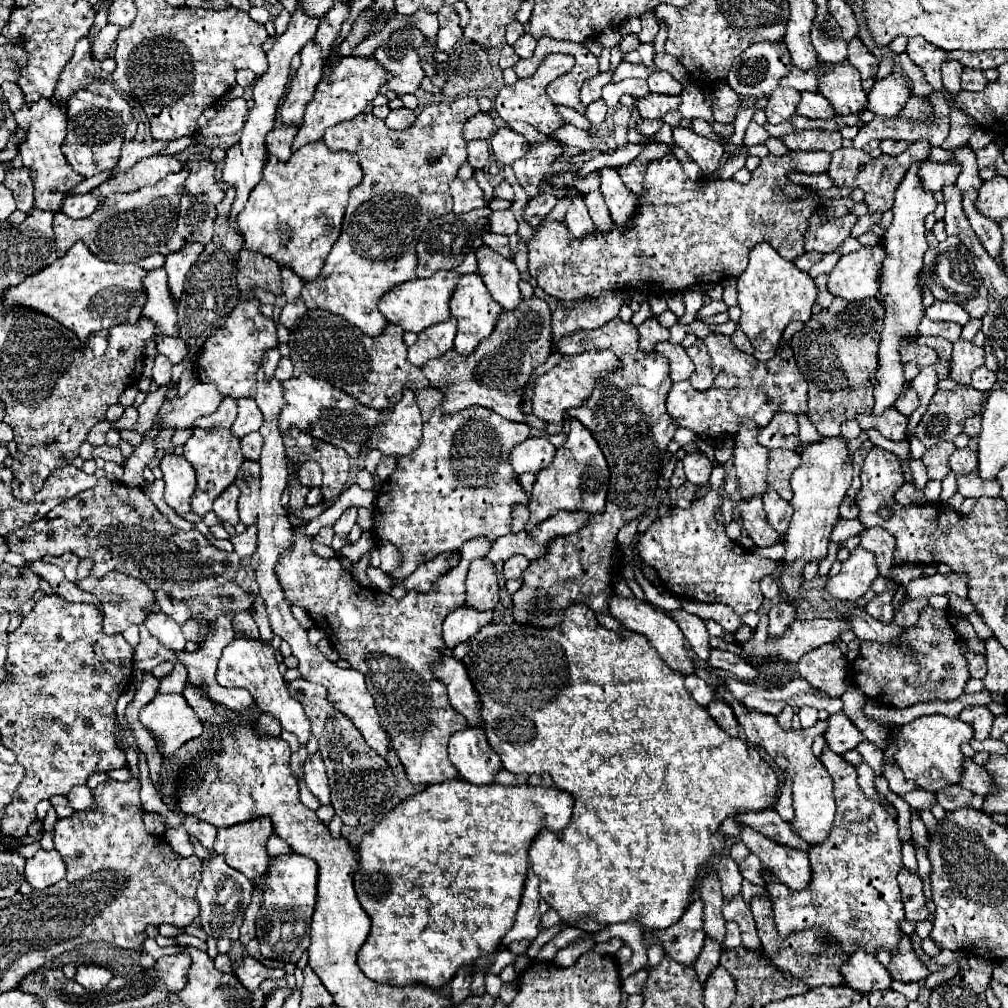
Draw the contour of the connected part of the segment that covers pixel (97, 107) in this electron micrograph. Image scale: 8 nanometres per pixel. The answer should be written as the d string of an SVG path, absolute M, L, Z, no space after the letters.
M95 78L89 88L77 90L67 102L67 136L61 146L73 170L85 178L117 166L125 126L131 120L131 106L113 88L109 78Z

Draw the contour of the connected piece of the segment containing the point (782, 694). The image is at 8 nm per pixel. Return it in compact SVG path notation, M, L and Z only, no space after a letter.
M727 678L727 688L737 696L747 708L755 708L767 714L779 714L785 706L803 708L811 706L815 710L827 710L829 714L837 714L843 710L841 698L831 698L819 688L813 688L807 680L795 678L781 686L761 686L753 682L741 682L735 678Z

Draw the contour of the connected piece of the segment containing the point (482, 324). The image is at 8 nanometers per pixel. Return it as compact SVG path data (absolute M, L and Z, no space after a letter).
M465 274L455 286L455 292L451 296L451 314L457 318L457 336L455 336L455 350L461 354L469 354L477 348L477 344L487 338L497 322L497 316L501 312L501 304L495 302L483 284L481 276L475 274Z

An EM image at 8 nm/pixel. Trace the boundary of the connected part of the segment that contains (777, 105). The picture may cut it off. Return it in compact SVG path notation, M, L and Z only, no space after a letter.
M777 88L777 92L773 92L773 96L769 98L769 104L765 108L767 114L767 122L769 124L781 124L785 120L789 120L795 114L795 108L801 100L799 92L793 92L793 88Z

